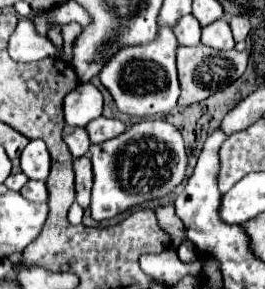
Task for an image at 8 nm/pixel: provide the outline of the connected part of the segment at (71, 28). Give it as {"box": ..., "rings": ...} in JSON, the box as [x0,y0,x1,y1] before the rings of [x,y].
{"box":[62,22,82,60],"rings":[[[70,22],[66,26],[62,26],[62,38],[64,38],[64,52],[66,52],[66,60],[72,58],[72,42],[76,40],[76,36],[82,32],[82,26],[78,22]]]}

